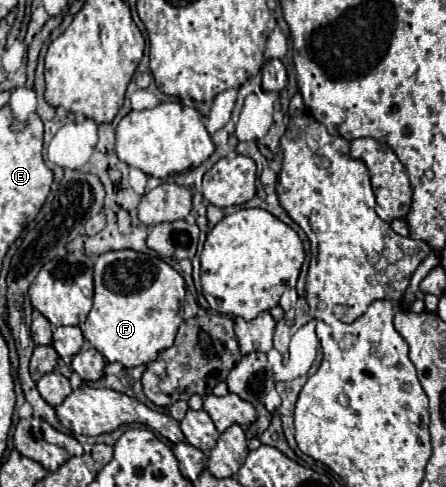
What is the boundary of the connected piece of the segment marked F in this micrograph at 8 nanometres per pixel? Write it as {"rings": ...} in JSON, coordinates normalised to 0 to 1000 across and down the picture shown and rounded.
{"rings":[[[289,511],[231,520],[217,528],[213,540],[213,610],[209,610],[209,634],[186,667],[186,688],[244,745],[262,741],[280,754],[330,749],[352,733],[357,721],[379,717],[388,708],[392,684],[410,663],[401,639],[404,618],[415,614],[415,606],[413,571],[370,536],[361,536],[352,524],[321,524]]]}

